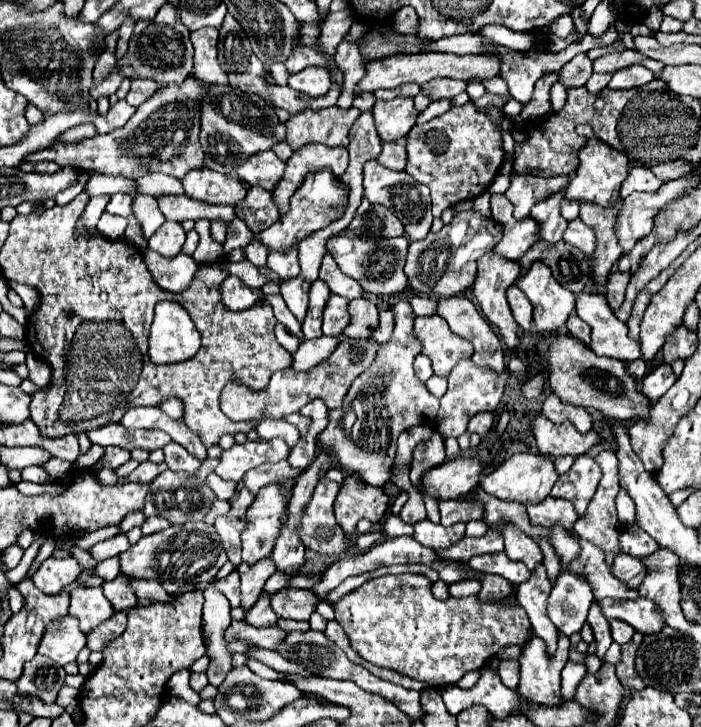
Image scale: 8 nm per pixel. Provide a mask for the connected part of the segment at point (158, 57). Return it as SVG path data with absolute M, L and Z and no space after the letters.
M165 3L159 9L159 15L151 21L137 23L133 29L133 35L129 39L129 49L127 53L117 61L115 71L109 73L101 83L91 87L91 97L99 99L101 95L113 95L123 79L153 79L161 85L173 85L173 83L183 83L191 73L193 73L193 47L189 41L187 29L177 21L175 17L175 7Z

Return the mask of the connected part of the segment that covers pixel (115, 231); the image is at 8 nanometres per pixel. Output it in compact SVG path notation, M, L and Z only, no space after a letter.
M103 213L99 223L97 223L97 229L103 237L109 237L109 239L123 239L123 231L127 227L127 219L119 219L111 213Z

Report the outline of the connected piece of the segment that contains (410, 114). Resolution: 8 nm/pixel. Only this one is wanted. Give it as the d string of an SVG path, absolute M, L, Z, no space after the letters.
M391 99L377 101L373 107L373 119L381 141L399 141L403 139L417 119L417 109L413 107L413 99Z

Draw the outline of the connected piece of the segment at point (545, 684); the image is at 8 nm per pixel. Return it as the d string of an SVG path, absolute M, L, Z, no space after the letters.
M533 637L527 649L521 653L521 681L517 693L533 703L559 707L561 697L561 669L569 659L569 639L559 637L559 649L555 657L549 657L545 643Z

